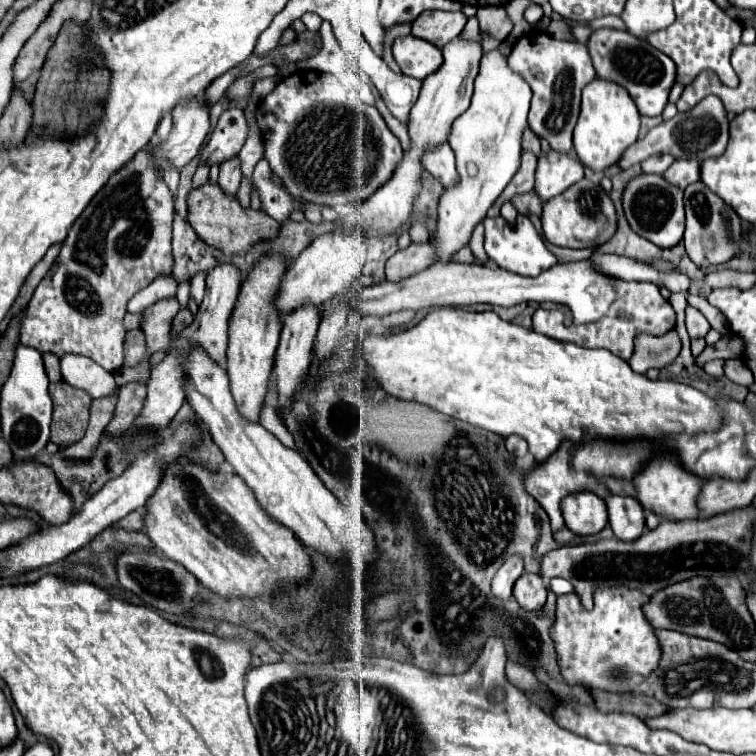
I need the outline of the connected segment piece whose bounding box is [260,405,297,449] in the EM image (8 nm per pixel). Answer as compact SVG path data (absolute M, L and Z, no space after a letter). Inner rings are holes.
M264 405L264 409L262 409L262 417L260 417L260 423L275 435L283 445L288 448L297 449L292 435L284 426L278 413L274 411L274 407Z

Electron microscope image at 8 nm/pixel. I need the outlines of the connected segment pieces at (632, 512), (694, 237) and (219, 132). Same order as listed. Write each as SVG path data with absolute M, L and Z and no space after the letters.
M608 495L606 499L608 523L614 535L622 541L634 541L644 533L644 509L642 505L628 495Z
M702 181L692 183L684 189L684 207L686 207L686 253L696 267L722 265L736 255L740 237L742 237L742 219L736 217L734 209L724 205Z
M228 109L220 115L216 129L200 151L200 163L220 165L238 155L248 137L248 123L242 109Z

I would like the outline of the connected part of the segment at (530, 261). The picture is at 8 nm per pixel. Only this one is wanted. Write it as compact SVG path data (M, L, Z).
M518 215L514 225L506 223L502 217L496 217L496 219L486 217L484 219L484 249L498 267L518 275L538 275L544 269L550 269L552 265L558 263L554 253L546 247L544 239L538 235L538 231L534 229L534 225L530 223L526 215Z

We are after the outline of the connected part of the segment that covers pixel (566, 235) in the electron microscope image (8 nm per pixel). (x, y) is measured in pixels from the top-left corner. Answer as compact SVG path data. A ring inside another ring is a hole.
M582 179L568 187L562 195L544 203L542 211L542 231L548 243L570 249L590 249L600 247L610 241L618 227L618 215L610 195L594 185L590 179Z

